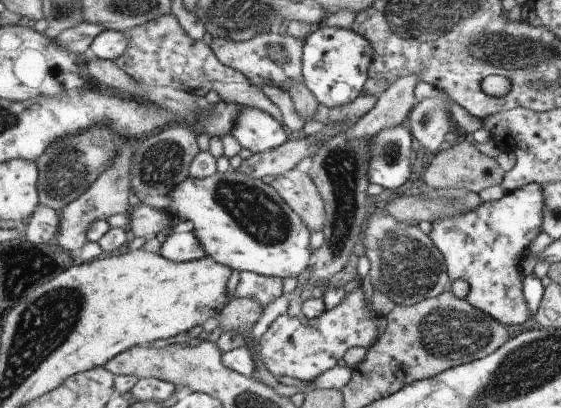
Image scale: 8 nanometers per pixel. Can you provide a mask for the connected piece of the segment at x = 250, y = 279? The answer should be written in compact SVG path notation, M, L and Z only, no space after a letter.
M239 272L237 296L261 302L264 307L283 294L283 278L259 275L253 272Z

